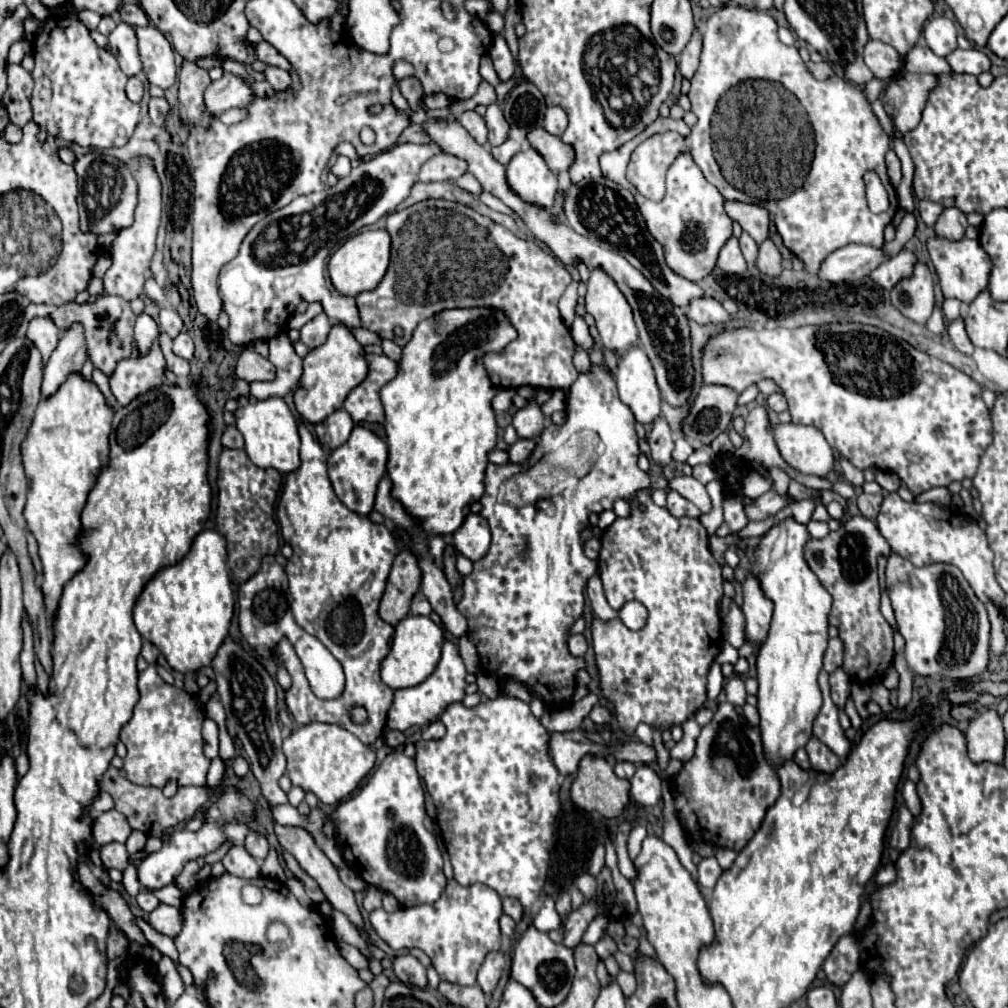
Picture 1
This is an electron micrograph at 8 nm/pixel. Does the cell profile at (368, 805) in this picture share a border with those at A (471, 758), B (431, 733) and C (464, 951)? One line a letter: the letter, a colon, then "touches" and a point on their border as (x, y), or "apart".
A: touches (418, 774)
B: apart
C: touches (428, 903)

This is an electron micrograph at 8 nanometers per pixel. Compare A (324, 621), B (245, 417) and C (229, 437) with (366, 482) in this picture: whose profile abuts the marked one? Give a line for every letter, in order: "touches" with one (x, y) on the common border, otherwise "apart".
A: touches (336, 494)
B: apart
C: apart

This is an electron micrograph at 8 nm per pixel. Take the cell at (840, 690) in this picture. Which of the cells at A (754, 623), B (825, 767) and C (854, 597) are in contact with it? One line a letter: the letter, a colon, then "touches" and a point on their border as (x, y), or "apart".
A: apart
B: apart
C: touches (847, 674)

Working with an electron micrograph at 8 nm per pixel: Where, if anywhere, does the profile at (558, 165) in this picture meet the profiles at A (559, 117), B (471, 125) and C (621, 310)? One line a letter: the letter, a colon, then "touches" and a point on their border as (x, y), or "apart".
A: touches (550, 133)
B: apart
C: apart

